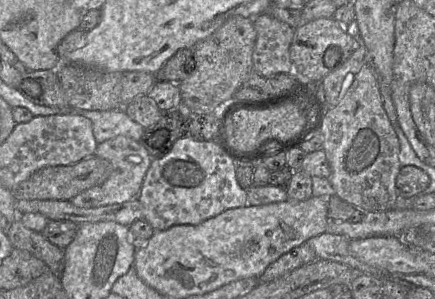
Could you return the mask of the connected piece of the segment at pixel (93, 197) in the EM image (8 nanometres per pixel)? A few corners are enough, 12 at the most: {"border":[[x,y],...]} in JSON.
{"border":[[137,140],[99,143],[108,179],[69,201],[98,208],[137,198],[152,158]]}

